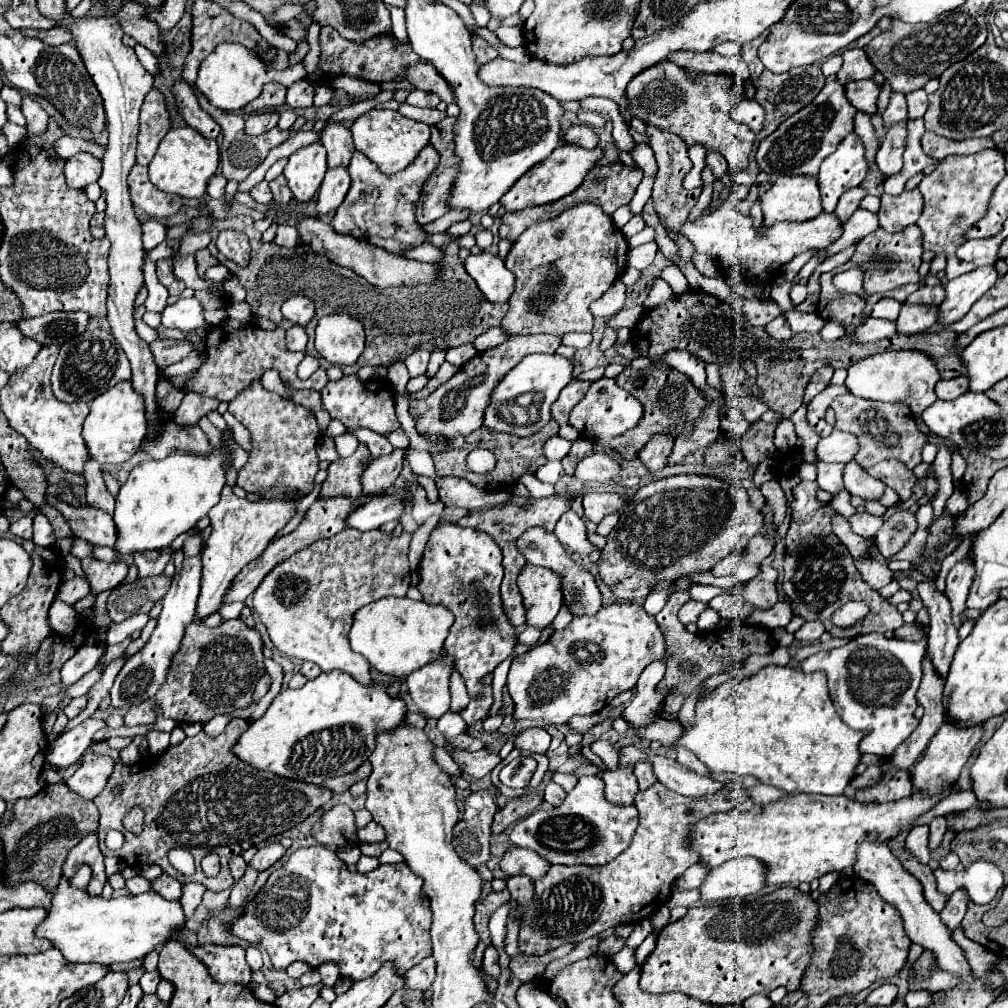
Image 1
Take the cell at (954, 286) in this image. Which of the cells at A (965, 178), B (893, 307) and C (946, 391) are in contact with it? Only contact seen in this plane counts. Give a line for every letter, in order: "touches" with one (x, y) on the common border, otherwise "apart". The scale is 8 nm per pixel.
A: touches (962, 274)
B: apart
C: apart

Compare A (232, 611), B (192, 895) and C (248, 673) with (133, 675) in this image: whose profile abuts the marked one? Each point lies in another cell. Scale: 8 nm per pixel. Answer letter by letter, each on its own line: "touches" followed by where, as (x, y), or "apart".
A: apart
B: apart
C: touches (167, 668)

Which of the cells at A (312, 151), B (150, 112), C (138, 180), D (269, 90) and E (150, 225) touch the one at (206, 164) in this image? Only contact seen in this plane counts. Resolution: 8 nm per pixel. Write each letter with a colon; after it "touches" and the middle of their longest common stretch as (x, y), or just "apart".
A: apart
B: touches (158, 145)
C: touches (161, 189)
D: apart
E: apart

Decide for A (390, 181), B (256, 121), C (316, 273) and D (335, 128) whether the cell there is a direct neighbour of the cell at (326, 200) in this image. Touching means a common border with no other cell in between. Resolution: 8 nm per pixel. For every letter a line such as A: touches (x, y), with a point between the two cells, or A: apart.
A: touches (348, 189)
B: apart
C: apart
D: touches (338, 165)

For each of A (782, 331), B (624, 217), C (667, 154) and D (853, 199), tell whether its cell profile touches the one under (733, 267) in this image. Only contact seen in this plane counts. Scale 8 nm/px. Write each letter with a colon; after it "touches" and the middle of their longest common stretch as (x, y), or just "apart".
A: apart
B: apart
C: touches (686, 238)
D: touches (837, 220)

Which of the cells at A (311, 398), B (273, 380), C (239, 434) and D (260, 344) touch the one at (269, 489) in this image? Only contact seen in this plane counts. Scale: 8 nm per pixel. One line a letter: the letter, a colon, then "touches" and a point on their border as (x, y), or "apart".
A: touches (303, 406)
B: touches (273, 392)
C: touches (245, 427)
D: touches (243, 389)

